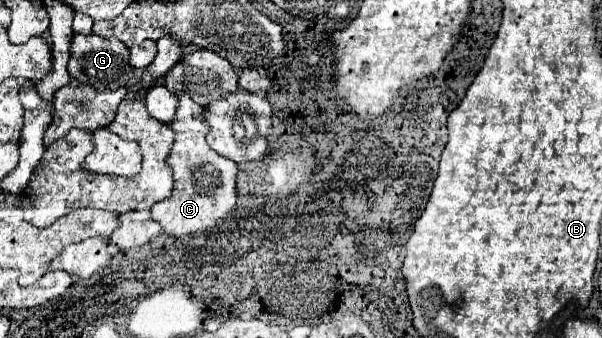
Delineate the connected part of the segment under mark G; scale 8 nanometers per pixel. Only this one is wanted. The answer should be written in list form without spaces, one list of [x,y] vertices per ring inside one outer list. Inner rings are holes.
[[[75,34],[71,44],[71,60],[69,60],[69,74],[83,84],[93,86],[97,92],[117,90],[125,86],[125,82],[133,74],[133,66],[125,66],[125,46],[117,38],[99,38],[99,36],[85,36]]]

